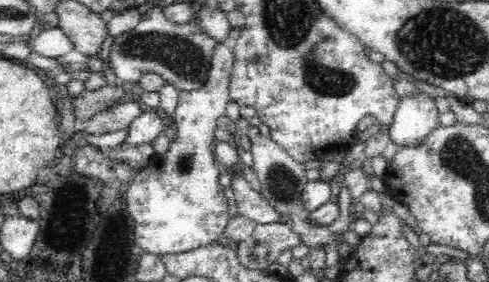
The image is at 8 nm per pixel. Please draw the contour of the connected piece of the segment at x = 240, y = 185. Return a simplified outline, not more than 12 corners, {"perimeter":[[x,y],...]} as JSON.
{"perimeter":[[240,170],[231,171],[236,214],[256,223],[279,214]]}

